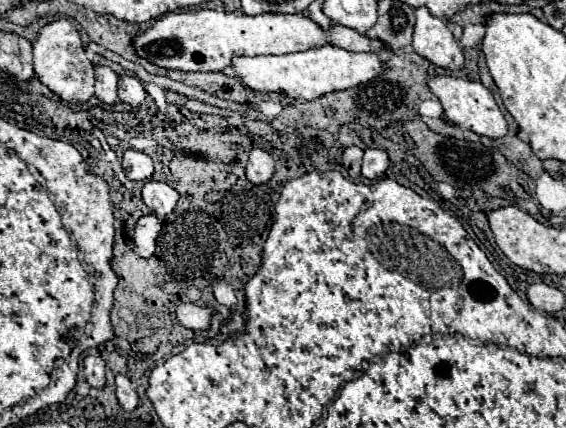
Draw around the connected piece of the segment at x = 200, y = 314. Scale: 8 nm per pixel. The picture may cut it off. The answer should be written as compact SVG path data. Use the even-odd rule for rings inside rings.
M194 303L176 307L176 319L186 329L206 331L210 327L210 317L212 317L212 311L208 307L198 309L198 305L194 305Z

